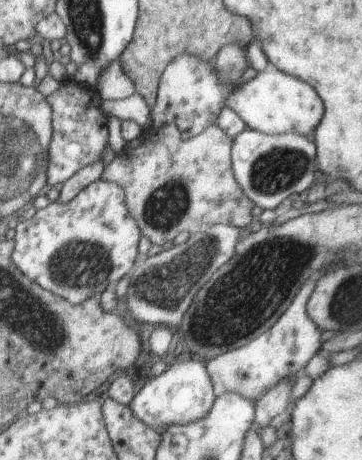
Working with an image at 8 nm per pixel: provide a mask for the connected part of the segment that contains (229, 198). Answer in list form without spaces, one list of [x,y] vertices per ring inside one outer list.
[[[163,123],[141,140],[139,147],[124,148],[115,156],[102,180],[123,187],[125,207],[151,243],[162,245],[179,233],[199,233],[217,224],[245,227],[251,223],[255,203],[245,197],[233,175],[234,138],[216,123],[188,139],[181,139],[173,123]]]

